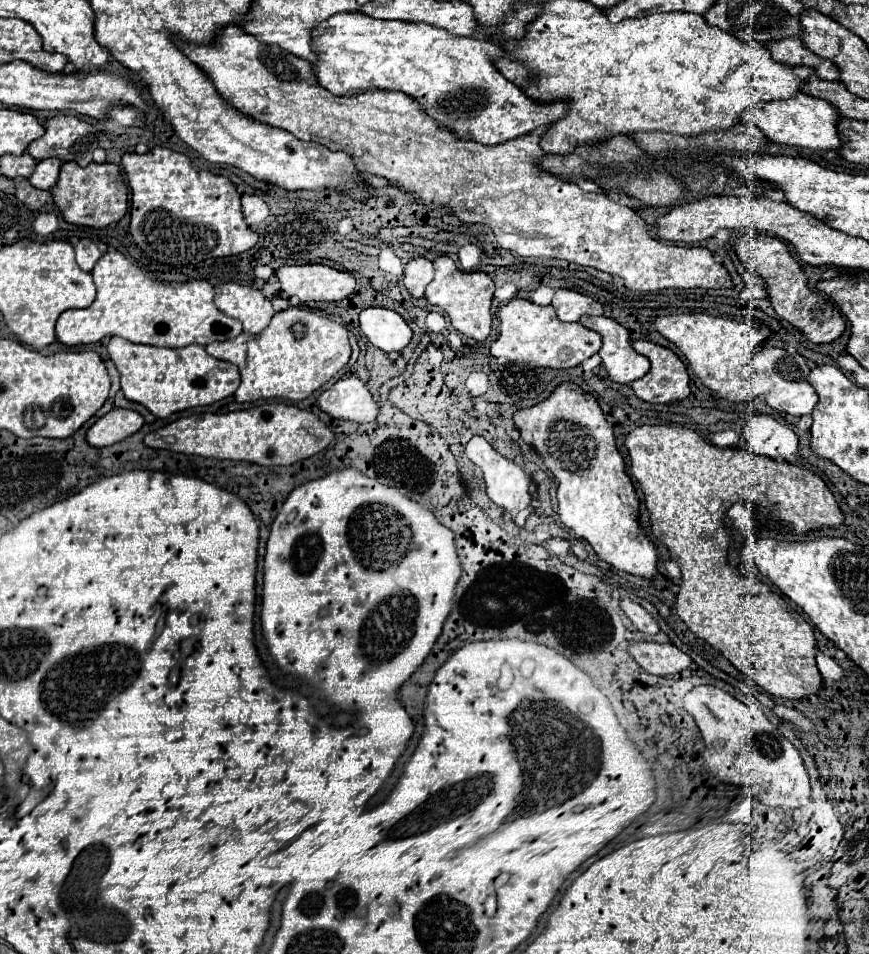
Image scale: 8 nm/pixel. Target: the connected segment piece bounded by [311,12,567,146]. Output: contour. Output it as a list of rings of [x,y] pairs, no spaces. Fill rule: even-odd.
[[[339,12],[317,24],[311,32],[311,48],[317,54],[317,62],[311,64],[319,84],[337,96],[347,96],[357,90],[379,88],[399,90],[419,102],[421,110],[429,114],[441,128],[447,128],[459,138],[475,140],[485,146],[503,144],[517,136],[523,136],[539,126],[547,126],[565,116],[567,104],[539,104],[529,100],[519,86],[503,78],[495,70],[495,58],[505,52],[489,42],[475,36],[453,36],[443,28],[429,24],[409,24],[399,20],[371,20],[363,12]]]

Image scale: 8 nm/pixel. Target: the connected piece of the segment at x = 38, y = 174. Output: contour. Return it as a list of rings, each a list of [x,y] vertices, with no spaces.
[[[47,158],[47,160],[41,160],[37,164],[37,168],[29,180],[39,190],[51,190],[59,178],[59,170],[61,170],[61,160],[59,158]]]

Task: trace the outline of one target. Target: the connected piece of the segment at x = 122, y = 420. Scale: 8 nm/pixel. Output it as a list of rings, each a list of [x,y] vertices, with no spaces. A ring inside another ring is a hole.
[[[113,408],[87,430],[87,442],[95,448],[111,446],[135,434],[141,426],[143,426],[141,414],[125,408]]]

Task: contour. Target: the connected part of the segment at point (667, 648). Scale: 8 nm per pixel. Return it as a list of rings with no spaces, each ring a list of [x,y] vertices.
[[[633,642],[627,652],[633,660],[649,674],[673,676],[691,666],[691,658],[673,644],[655,644],[655,642]]]

